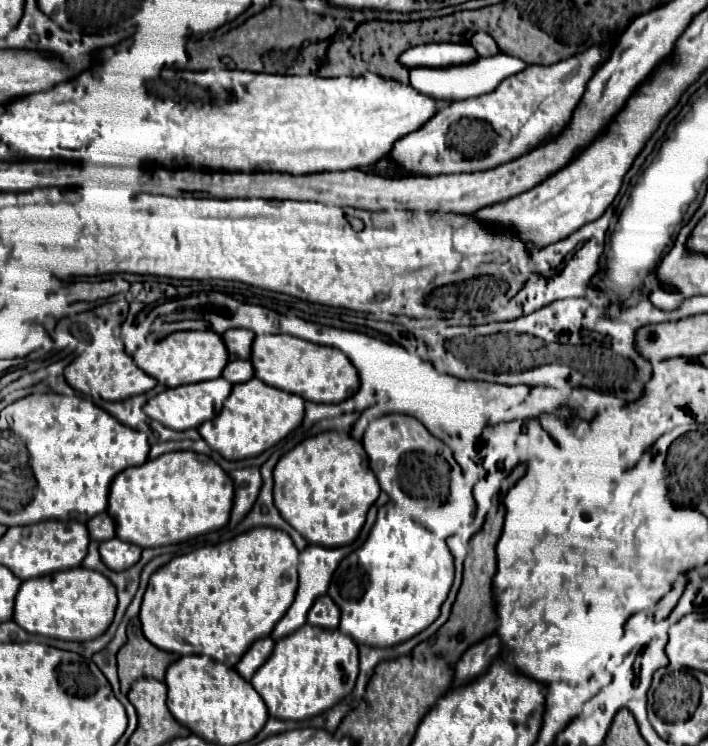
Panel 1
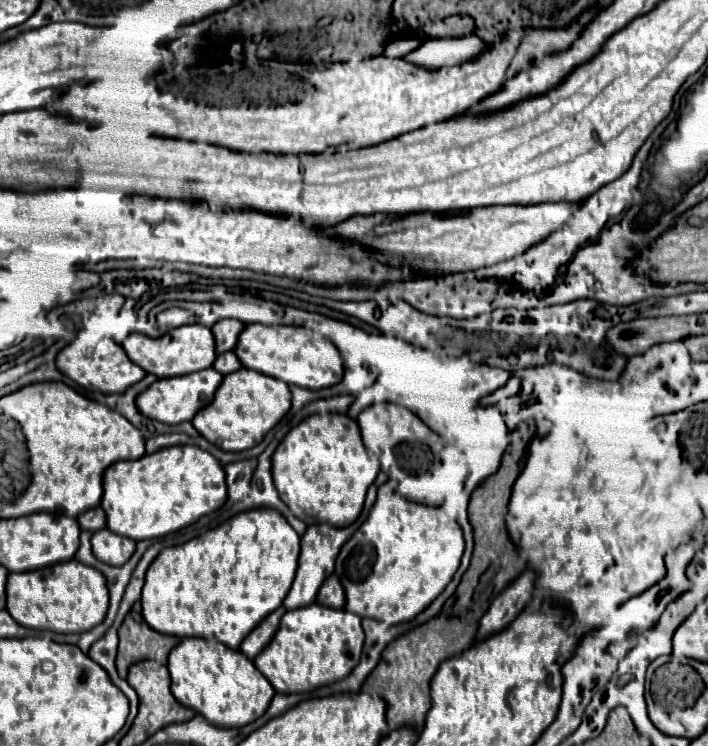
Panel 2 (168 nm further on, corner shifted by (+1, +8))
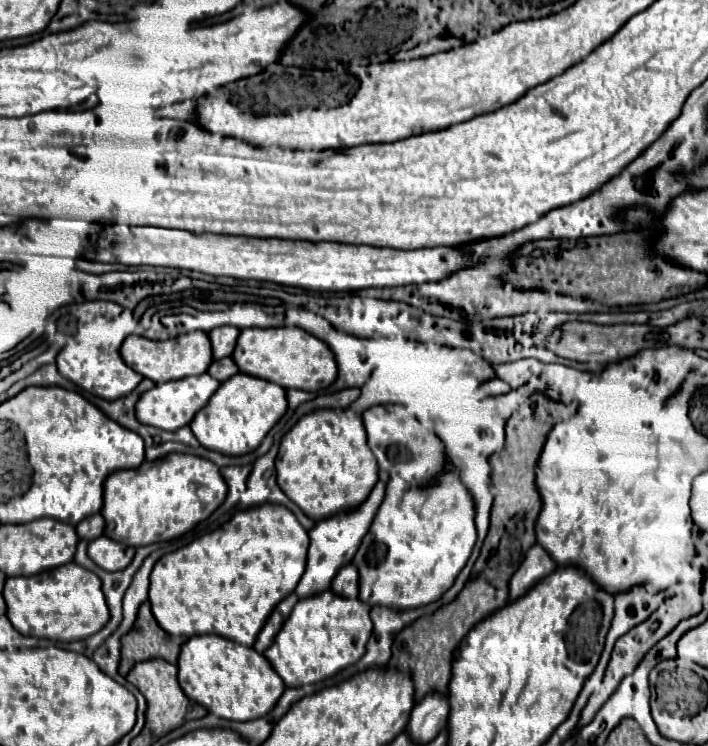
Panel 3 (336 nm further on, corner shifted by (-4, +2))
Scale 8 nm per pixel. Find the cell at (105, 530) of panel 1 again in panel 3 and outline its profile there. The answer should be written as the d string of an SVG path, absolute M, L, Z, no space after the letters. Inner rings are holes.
M94 514L92 518L84 518L84 522L80 522L76 526L76 532L84 540L94 540L94 538L102 536L102 532L104 532L104 518L102 518L102 514Z

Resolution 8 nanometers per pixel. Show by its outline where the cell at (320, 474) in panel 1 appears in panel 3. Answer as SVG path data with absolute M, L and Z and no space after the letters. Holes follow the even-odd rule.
M324 408L302 416L282 438L276 474L282 492L312 520L356 510L378 482L378 464L366 444L362 416L350 408Z

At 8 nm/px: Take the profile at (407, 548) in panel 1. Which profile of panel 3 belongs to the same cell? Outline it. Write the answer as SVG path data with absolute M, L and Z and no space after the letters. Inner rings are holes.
M452 462L448 466L450 466L450 472L442 474L438 478L438 484L434 486L422 486L422 488L416 488L416 486L408 488L406 484L394 486L394 478L390 478L386 498L382 506L378 508L378 514L368 534L362 538L360 550L352 558L352 564L358 568L358 574L360 574L358 598L364 604L370 604L372 608L384 606L392 610L412 610L412 608L432 604L454 584L458 572L468 562L476 542L474 504L466 488L458 480Z

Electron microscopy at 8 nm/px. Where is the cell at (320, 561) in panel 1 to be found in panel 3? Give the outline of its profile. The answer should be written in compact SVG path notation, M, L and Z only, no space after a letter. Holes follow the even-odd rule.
M378 482L374 486L372 494L366 498L366 502L362 502L360 510L354 510L352 514L338 514L336 518L326 518L326 520L316 522L316 526L308 532L310 534L310 548L308 548L306 572L302 574L302 578L294 590L294 594L298 598L310 598L314 594L322 594L324 590L330 590L332 578L338 574L340 568L350 564L352 554L360 546L360 538L364 538L364 534L368 532L368 526L372 524L376 510L380 508L380 502L384 500L384 492L386 492L386 484Z

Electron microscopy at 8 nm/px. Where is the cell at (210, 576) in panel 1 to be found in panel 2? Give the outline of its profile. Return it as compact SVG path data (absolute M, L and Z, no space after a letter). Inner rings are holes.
M253 508L253 510L247 510L247 512L239 512L235 516L231 516L229 520L225 520L221 526L181 544L181 546L173 546L173 548L165 548L153 562L151 566L147 568L147 578L145 578L145 586L143 586L143 618L145 622L161 632L161 634L173 634L173 636L181 636L181 638L187 638L187 636L201 636L201 638L217 638L219 642L223 642L225 646L229 648L239 648L243 638L255 628L255 624L259 624L259 620L265 620L267 614L271 614L275 608L279 608L293 584L293 578L295 578L295 570L297 570L297 558L299 558L299 534L291 528L291 524L287 524L287 520L283 518L281 512L275 512L273 508Z

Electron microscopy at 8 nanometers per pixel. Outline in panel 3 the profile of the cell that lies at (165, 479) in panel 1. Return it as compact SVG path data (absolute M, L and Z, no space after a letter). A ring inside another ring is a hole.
M168 454L134 470L118 470L104 482L104 536L136 548L178 538L206 520L226 500L226 490L218 466L194 454Z

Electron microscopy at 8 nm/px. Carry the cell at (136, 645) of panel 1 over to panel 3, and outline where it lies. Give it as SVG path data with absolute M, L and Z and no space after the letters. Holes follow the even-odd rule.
M144 602L138 610L138 618L132 630L122 640L122 660L120 660L120 674L126 676L136 662L162 658L170 664L176 664L180 646L184 638L168 636L154 620L150 612L150 602Z

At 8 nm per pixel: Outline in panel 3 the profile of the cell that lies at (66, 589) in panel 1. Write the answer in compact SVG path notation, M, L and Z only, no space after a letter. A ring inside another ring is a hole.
M74 562L44 570L30 578L8 578L4 586L4 600L8 606L8 620L24 636L72 642L96 634L108 622L108 604L100 578Z

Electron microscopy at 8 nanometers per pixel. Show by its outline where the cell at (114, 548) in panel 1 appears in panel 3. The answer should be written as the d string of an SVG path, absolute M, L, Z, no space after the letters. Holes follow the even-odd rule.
M100 536L100 538L92 540L90 546L88 546L88 556L102 570L108 570L108 572L124 570L132 562L134 554L136 554L136 548L124 546L122 542L116 542L116 540L106 538L106 536Z

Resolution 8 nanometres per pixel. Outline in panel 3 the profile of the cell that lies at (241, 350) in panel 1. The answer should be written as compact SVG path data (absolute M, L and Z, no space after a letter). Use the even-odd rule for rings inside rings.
M220 326L220 328L214 328L208 336L210 336L210 342L212 342L214 360L220 360L220 358L232 356L236 340L240 336L240 330L234 328L234 326Z

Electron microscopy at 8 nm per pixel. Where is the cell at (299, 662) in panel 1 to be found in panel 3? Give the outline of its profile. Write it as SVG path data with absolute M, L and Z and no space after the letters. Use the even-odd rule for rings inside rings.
M330 590L298 600L282 630L276 634L274 644L264 652L264 656L282 678L286 688L300 688L332 678L364 656L366 642L372 634L372 620L368 612L368 606L364 606L358 598L346 600Z

